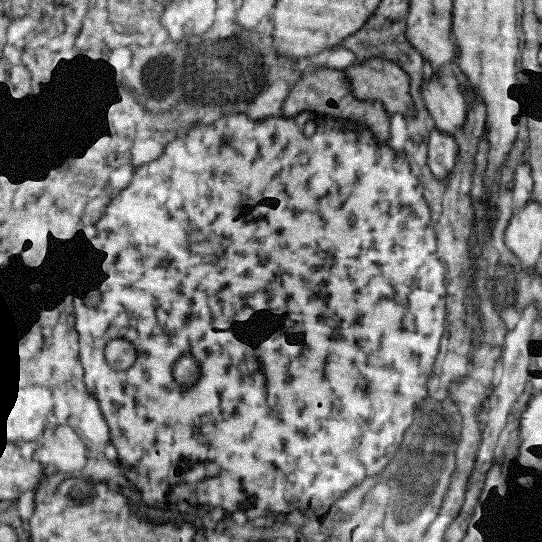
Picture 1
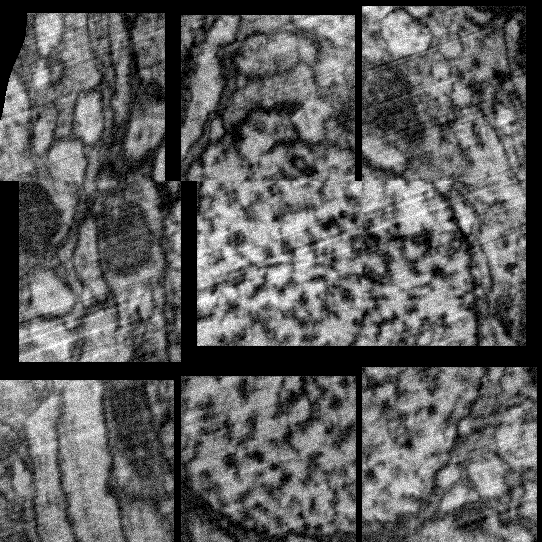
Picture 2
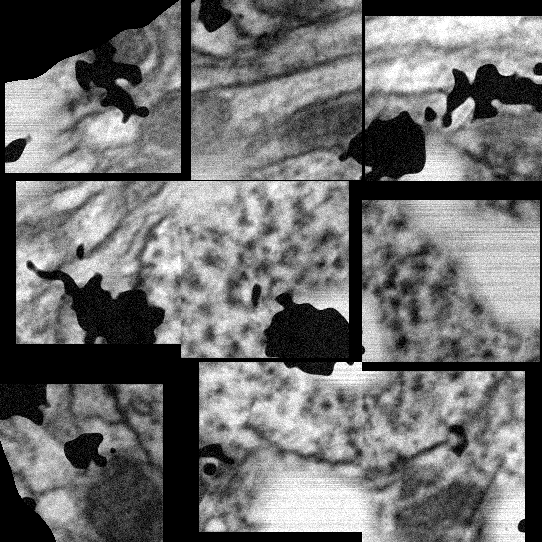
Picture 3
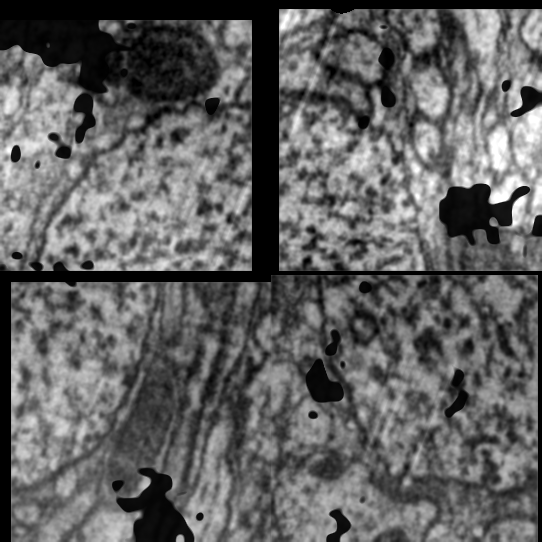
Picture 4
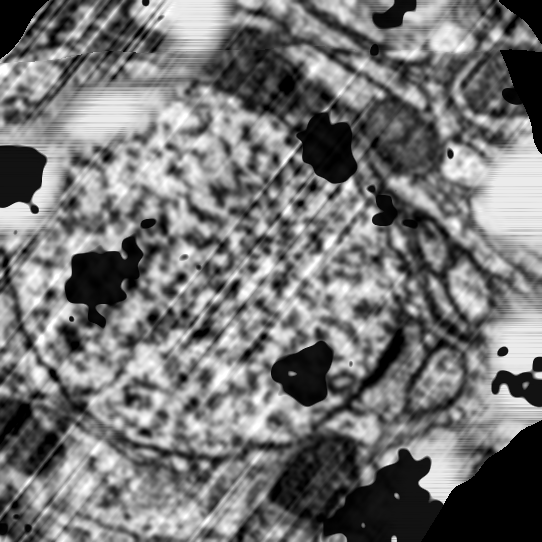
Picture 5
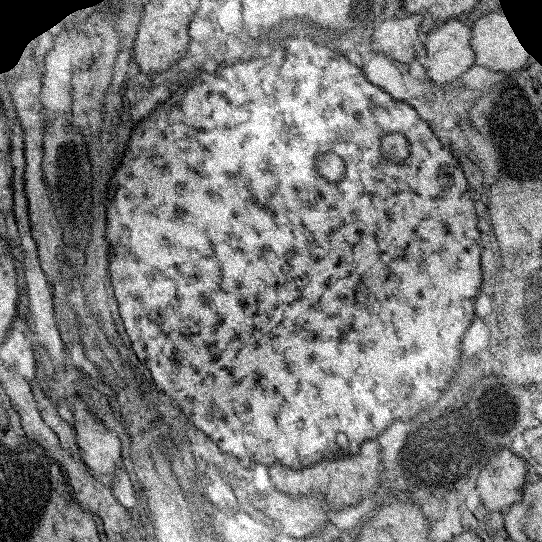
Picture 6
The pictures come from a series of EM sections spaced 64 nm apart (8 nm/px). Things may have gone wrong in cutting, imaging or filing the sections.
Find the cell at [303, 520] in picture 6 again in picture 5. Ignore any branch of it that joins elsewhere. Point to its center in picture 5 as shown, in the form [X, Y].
[435, 385]

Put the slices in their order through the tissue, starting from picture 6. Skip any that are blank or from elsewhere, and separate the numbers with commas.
6, 1, 4, 5, 3, 2

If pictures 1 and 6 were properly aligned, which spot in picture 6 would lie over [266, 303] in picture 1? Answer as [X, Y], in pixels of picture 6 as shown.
[293, 267]

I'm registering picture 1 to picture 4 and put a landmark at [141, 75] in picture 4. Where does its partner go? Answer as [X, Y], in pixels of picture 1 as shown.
[189, 86]

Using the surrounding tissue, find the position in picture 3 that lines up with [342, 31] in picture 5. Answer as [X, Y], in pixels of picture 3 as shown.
[323, 65]

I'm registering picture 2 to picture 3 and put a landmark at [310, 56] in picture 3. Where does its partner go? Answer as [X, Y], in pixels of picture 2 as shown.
[58, 432]

